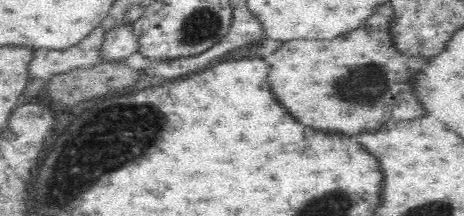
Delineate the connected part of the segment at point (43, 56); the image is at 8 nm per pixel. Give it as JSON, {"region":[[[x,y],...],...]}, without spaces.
{"region":[[[95,28],[87,38],[69,50],[35,50],[29,64],[31,78],[51,78],[53,74],[72,73],[101,62],[99,52],[103,42],[103,28]]]}

